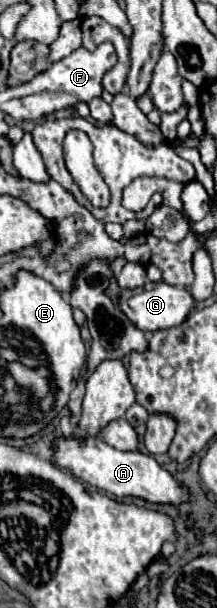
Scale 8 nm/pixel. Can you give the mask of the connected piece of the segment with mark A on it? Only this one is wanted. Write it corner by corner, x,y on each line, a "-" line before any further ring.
86,437
84,441
72,439
56,439
54,441
54,463
58,467
70,469
76,477
84,483
90,483
110,495
116,497
138,497
150,503
164,503
164,505
182,505
190,499
190,489
182,485
172,473
156,463
152,455
144,455
140,451
118,451
110,447
100,437

